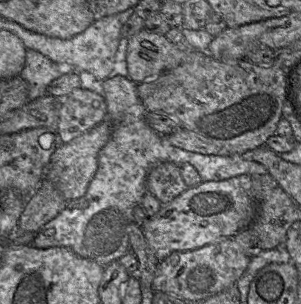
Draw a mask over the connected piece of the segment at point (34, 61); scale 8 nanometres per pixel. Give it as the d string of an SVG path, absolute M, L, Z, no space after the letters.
M27 49L25 65L19 76L28 84L29 101L46 95L49 84L63 74L63 69L38 51Z

